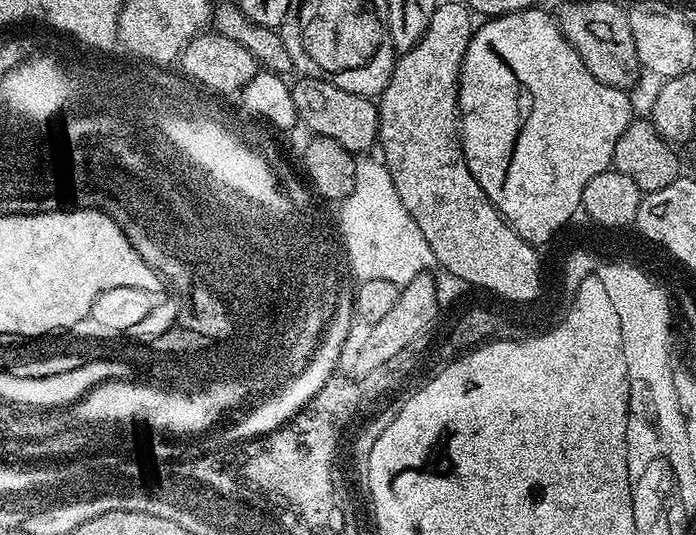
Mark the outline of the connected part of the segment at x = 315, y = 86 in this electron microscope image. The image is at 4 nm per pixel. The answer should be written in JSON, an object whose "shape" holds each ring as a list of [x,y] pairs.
{"shape":[[[313,76],[300,78],[297,84],[293,83],[291,85],[291,91],[299,123],[303,125],[308,132],[333,139],[334,142],[338,142],[340,146],[353,154],[367,153],[369,149],[371,149],[368,147],[370,147],[371,144],[373,147],[373,145],[377,143],[380,130],[380,114],[377,105],[373,103],[369,97],[350,94],[350,90],[342,90],[330,82],[319,80]]]}

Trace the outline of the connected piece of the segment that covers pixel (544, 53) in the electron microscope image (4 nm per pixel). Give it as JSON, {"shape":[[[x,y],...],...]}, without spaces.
{"shape":[[[533,6],[521,12],[512,12],[509,16],[494,16],[483,21],[484,25],[477,27],[470,38],[470,46],[464,55],[464,65],[460,68],[460,87],[458,89],[458,135],[464,149],[464,161],[468,163],[470,174],[482,186],[486,198],[500,211],[501,216],[508,222],[512,229],[520,235],[525,244],[536,246],[544,240],[547,232],[552,232],[555,224],[566,222],[564,216],[580,210],[580,189],[578,186],[586,186],[590,178],[609,171],[614,146],[618,138],[626,130],[626,126],[634,119],[632,113],[632,100],[627,91],[614,86],[606,86],[586,70],[582,58],[576,53],[576,48],[570,46],[570,42],[562,34],[560,25],[557,24],[555,15],[550,11],[543,12],[539,6]]]}

